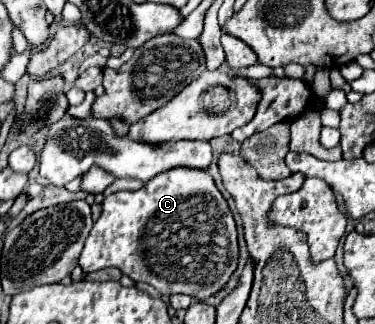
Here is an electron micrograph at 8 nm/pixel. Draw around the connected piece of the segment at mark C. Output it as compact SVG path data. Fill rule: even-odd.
M174 168L174 172L156 176L136 192L116 192L106 196L102 202L102 216L94 222L94 228L84 242L78 266L84 274L114 266L124 276L130 276L134 282L146 282L164 296L188 294L196 300L206 300L228 284L238 266L236 222L228 202L208 172L196 172L194 168Z

